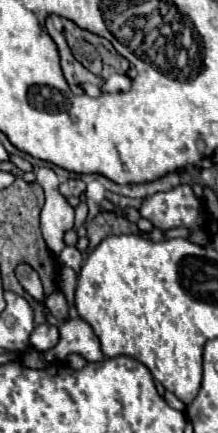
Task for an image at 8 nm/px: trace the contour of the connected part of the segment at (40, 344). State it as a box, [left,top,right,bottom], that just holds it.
[29,322,59,352]

